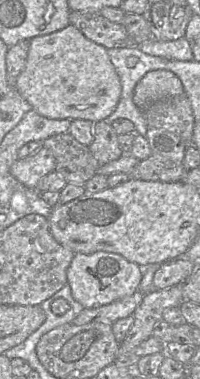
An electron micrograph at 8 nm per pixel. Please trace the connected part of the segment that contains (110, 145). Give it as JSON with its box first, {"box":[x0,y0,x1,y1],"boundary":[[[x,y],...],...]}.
{"box":[89,120,123,166],"boundary":[[[100,120],[93,123],[93,142],[89,150],[99,166],[119,159],[123,153],[118,143],[118,135],[110,123]]]}

